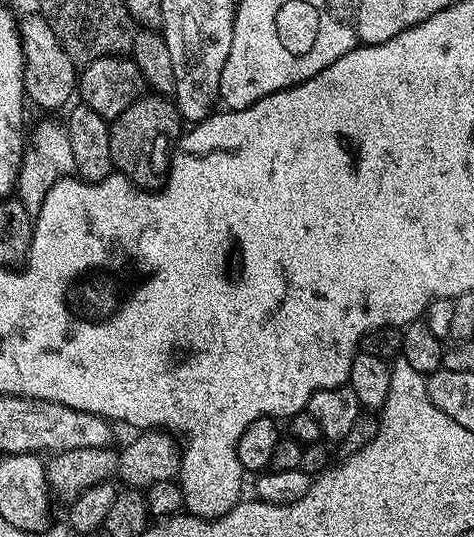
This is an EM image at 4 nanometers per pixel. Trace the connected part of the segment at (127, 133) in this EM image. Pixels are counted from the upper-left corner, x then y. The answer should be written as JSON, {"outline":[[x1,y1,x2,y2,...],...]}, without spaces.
{"outline":[[150,92,138,98,110,122,114,170,131,180,146,178,149,174,165,175,172,157,172,144,177,143,183,130,184,119,169,97]]}

